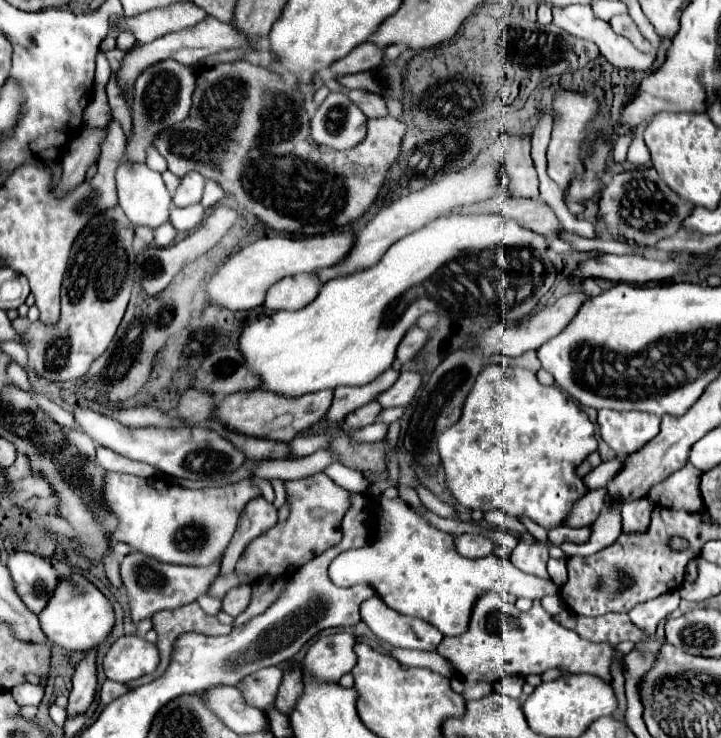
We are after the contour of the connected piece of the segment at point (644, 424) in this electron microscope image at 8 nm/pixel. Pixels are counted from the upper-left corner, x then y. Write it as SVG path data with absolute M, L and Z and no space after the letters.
M599 410L597 424L601 438L617 452L619 458L637 452L659 432L659 418L645 412Z

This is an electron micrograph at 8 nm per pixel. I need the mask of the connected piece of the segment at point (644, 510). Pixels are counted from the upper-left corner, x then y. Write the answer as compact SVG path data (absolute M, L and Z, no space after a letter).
M649 498L633 500L621 506L621 532L645 532L655 504Z

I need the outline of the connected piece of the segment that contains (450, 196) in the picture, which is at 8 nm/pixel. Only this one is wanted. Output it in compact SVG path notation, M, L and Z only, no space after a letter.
M491 164L481 166L481 168L469 166L469 168L463 168L459 172L449 172L439 182L435 182L435 184L431 184L419 192L411 192L411 194L395 200L393 204L385 206L365 228L361 228L355 234L353 252L349 252L349 256L345 256L345 260L341 260L341 264L335 264L333 268L319 268L313 274L317 276L317 280L321 280L321 284L325 284L327 280L331 280L335 276L349 276L351 272L361 272L361 270L377 264L377 260L387 252L387 248L391 244L395 244L403 236L419 230L421 226L431 222L439 214L443 214L451 208L457 208L457 206L489 200L495 194L507 194L507 182L503 176L499 176L499 170Z

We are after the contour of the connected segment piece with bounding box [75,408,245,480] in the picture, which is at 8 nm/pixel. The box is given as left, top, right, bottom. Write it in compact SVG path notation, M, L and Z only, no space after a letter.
M77 408L75 420L81 430L93 438L99 446L111 448L113 452L127 456L137 462L145 462L155 466L157 470L185 480L223 480L225 476L233 474L243 462L245 452L241 452L229 440L217 436L217 432L207 430L205 426L193 428L129 428L119 420L109 416L101 416L93 410Z

